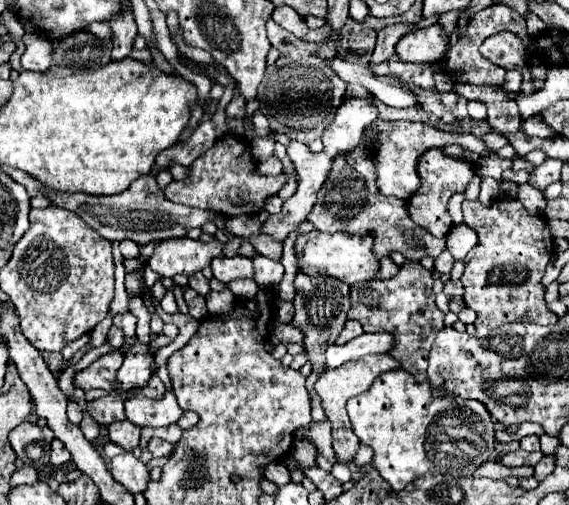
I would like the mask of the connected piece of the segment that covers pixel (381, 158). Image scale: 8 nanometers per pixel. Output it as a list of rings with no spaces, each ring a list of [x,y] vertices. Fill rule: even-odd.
[[[376,119],[376,127],[380,127],[380,135],[376,137],[374,149],[376,149],[376,175],[378,175],[378,189],[382,189],[384,195],[394,195],[398,199],[410,199],[420,185],[418,177],[418,157],[426,153],[426,149],[433,147],[442,148],[450,144],[458,144],[464,150],[469,150],[483,157],[491,153],[484,142],[473,135],[464,131],[444,131],[436,129],[426,123],[412,123],[412,121],[384,121]]]

